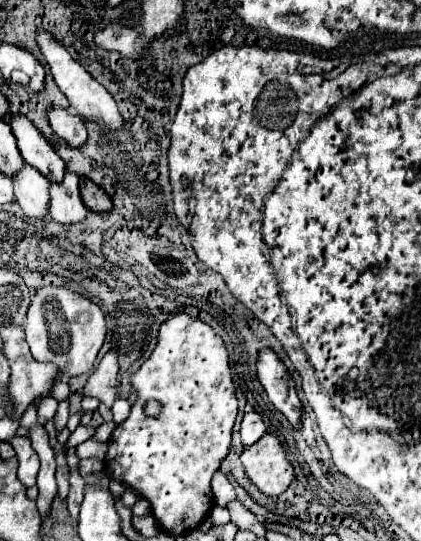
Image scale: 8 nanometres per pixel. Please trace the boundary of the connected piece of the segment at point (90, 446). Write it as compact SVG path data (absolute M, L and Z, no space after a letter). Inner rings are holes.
M88 439L84 443L75 447L76 455L80 459L99 458L102 462L107 455L107 443L96 441L95 439Z

